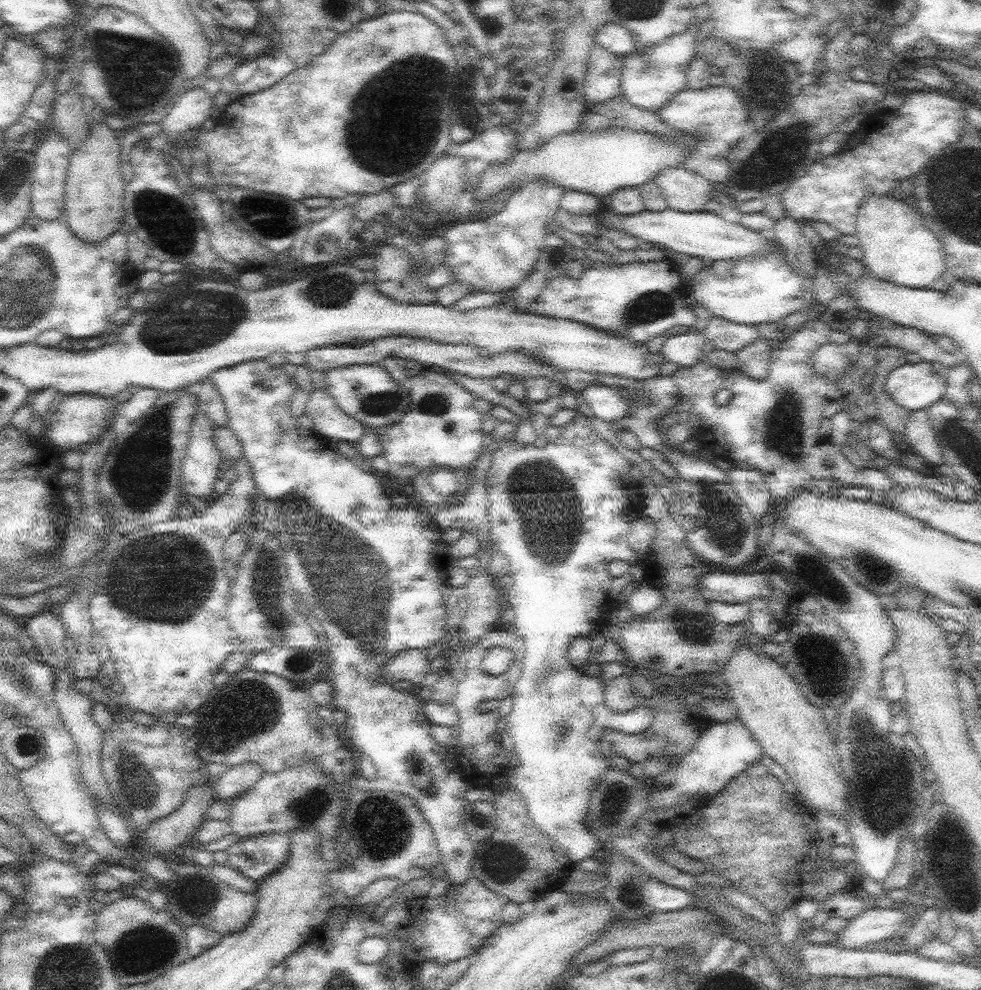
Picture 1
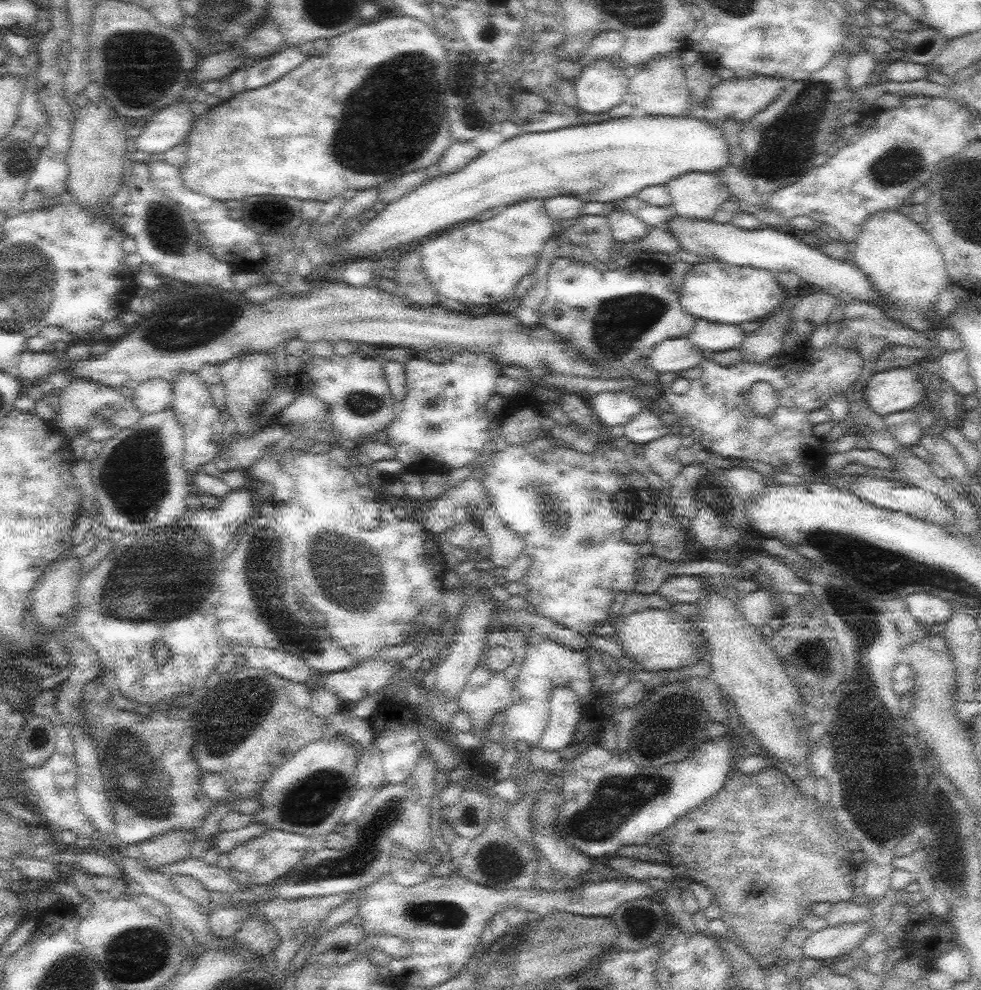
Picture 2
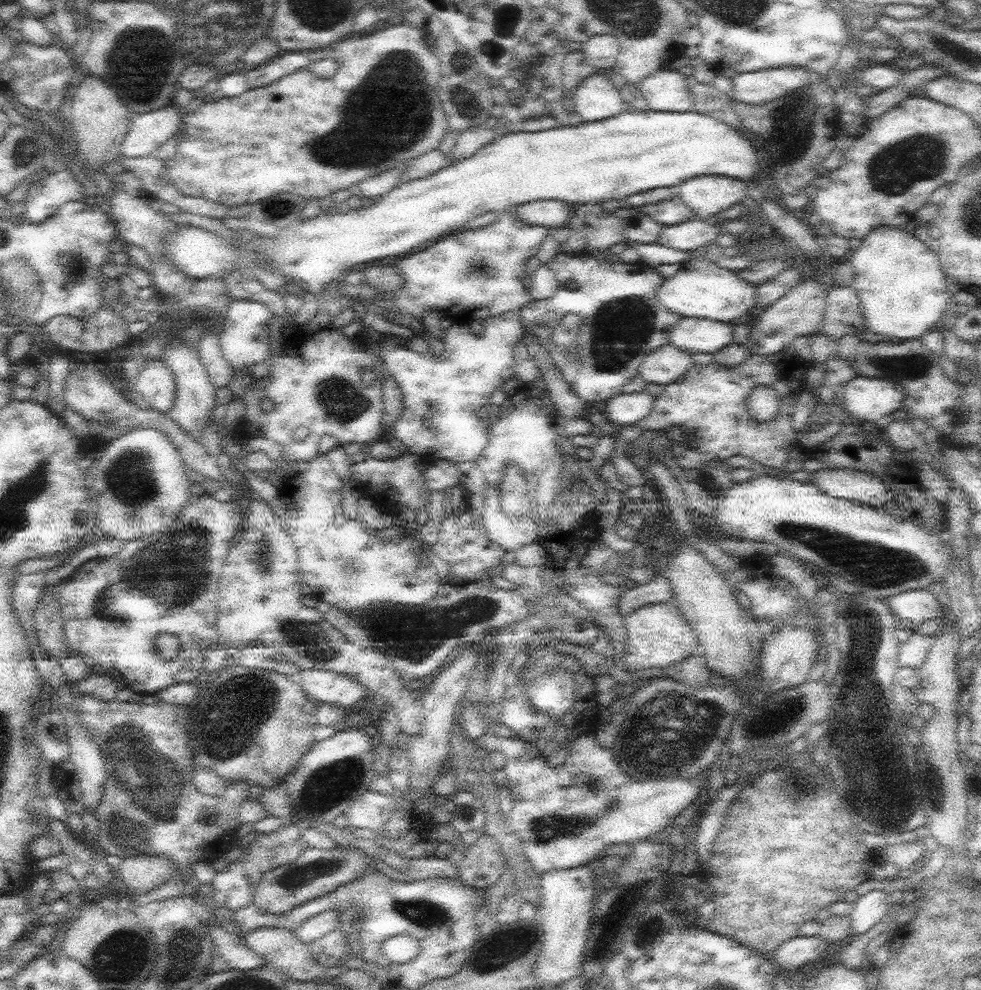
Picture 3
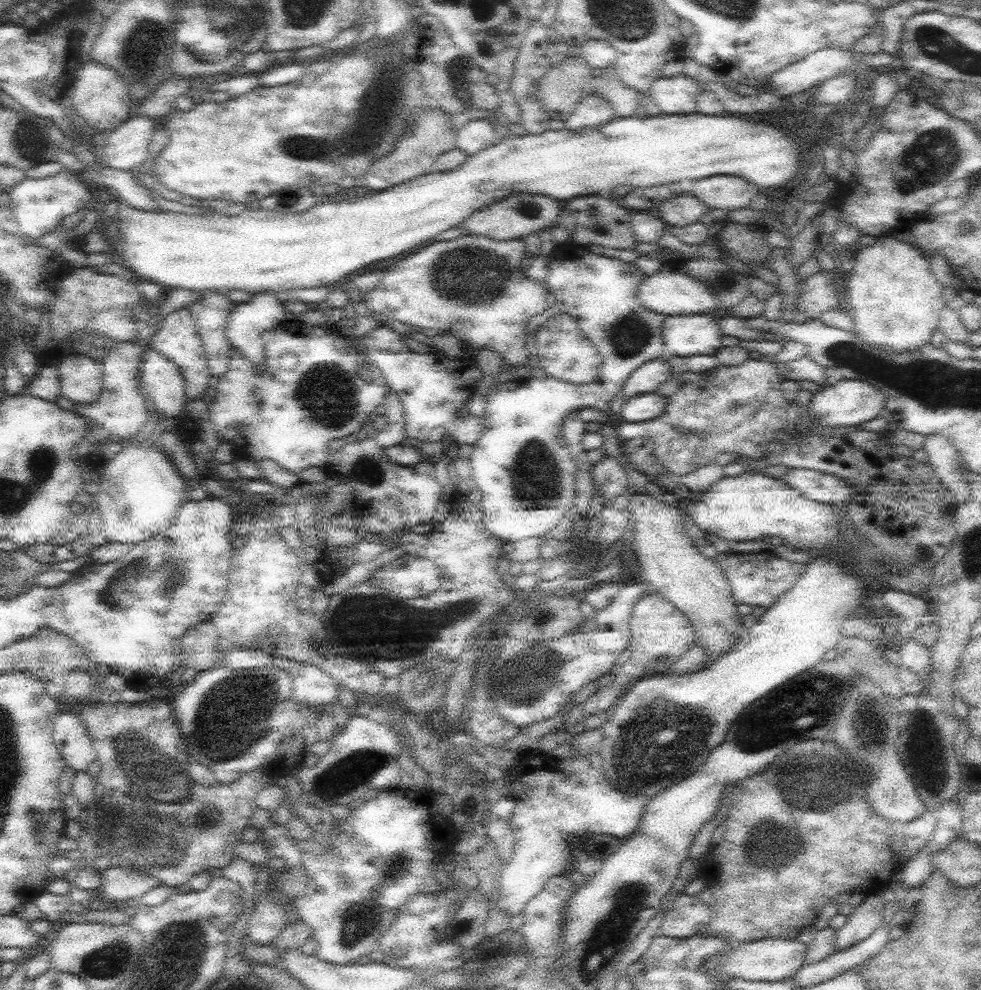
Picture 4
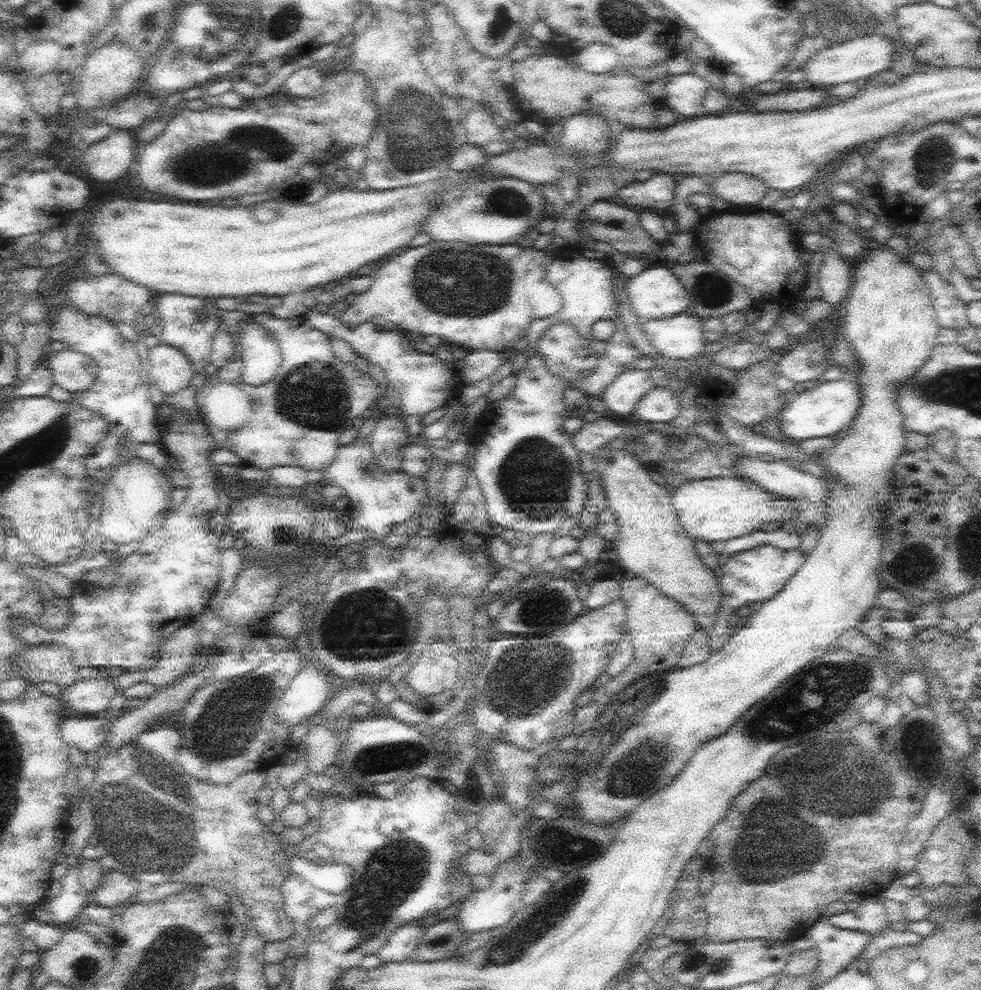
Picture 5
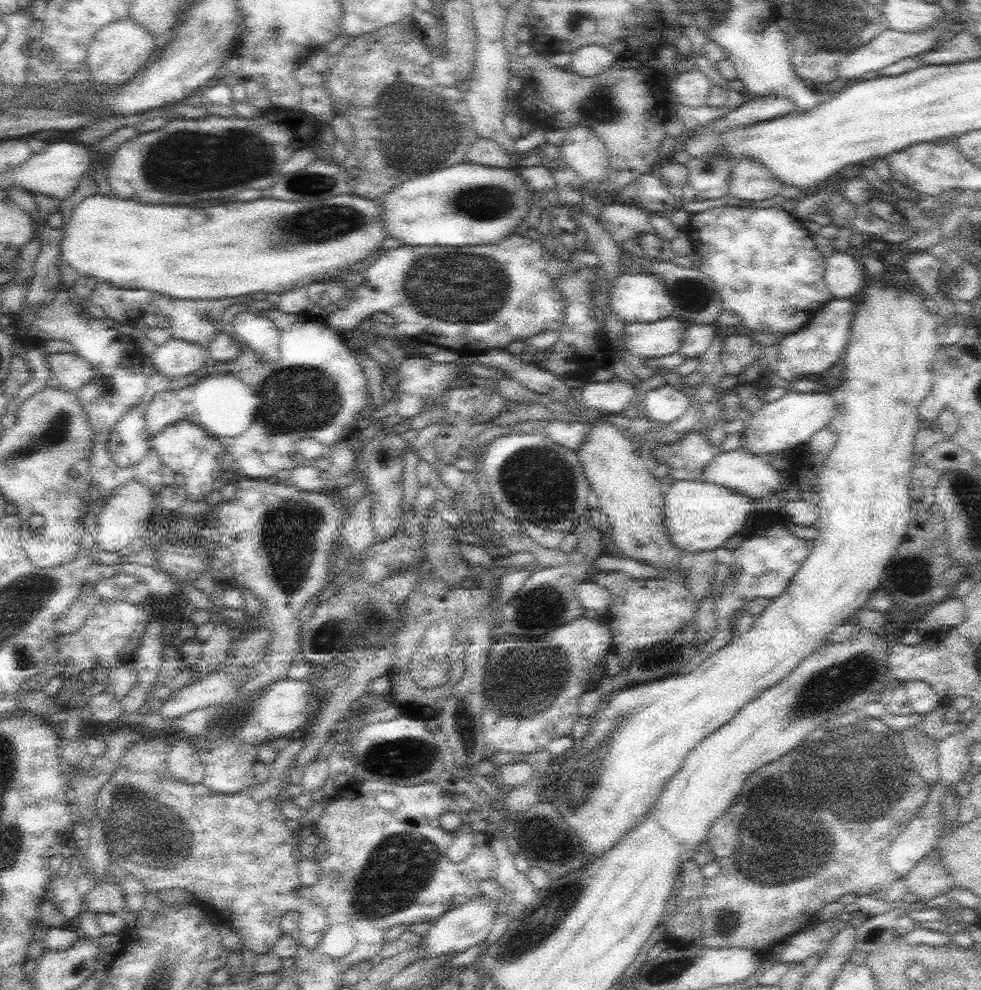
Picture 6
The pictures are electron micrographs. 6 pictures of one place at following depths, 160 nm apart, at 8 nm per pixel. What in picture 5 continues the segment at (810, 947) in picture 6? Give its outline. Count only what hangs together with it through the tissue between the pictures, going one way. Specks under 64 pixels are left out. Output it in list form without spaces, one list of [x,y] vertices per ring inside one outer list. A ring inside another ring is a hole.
[[[863,897],[858,908],[832,915],[831,923],[846,930],[862,930],[871,935],[877,934],[889,924],[884,905],[883,902],[866,900]]]

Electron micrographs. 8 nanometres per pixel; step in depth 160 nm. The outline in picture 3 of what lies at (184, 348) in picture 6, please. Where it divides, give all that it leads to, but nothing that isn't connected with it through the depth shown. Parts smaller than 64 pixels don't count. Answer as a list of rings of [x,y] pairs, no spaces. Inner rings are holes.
[[[157,360],[146,364],[132,389],[140,393],[152,409],[168,414],[176,402],[176,385],[173,370],[164,360]]]

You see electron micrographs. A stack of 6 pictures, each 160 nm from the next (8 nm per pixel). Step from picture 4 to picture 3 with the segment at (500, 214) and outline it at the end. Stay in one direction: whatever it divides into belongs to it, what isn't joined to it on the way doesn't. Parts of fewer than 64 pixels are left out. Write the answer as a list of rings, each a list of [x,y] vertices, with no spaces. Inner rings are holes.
[[[536,200],[518,206],[517,213],[527,223],[547,226],[554,232],[568,225],[574,207],[561,200]]]

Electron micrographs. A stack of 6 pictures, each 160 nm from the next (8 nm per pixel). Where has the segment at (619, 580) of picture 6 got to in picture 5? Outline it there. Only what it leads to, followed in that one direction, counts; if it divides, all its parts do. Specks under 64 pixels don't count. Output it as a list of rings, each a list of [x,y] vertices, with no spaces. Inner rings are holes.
[[[635,576],[632,579],[622,579],[621,599],[626,607],[626,626],[628,627],[628,636],[634,647],[634,658],[632,662],[624,669],[624,672],[618,676],[605,678],[606,682],[596,685],[596,692],[590,704],[584,708],[579,708],[575,712],[573,733],[577,737],[586,730],[595,727],[605,706],[619,695],[627,686],[630,686],[634,680],[638,680],[644,674],[650,672],[666,672],[674,670],[676,664],[682,658],[683,650],[692,634],[694,634],[699,624],[696,617],[690,612],[684,604],[662,594],[652,583],[641,576]],[[610,680],[610,682],[608,682]]]

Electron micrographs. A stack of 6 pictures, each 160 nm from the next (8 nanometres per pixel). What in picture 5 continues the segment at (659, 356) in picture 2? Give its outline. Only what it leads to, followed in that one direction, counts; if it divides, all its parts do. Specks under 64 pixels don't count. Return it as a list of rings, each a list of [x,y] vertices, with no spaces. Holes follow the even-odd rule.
[[[628,369],[603,392],[601,400],[607,410],[618,414],[622,420],[629,420],[638,402],[654,387],[655,382],[647,370]]]

